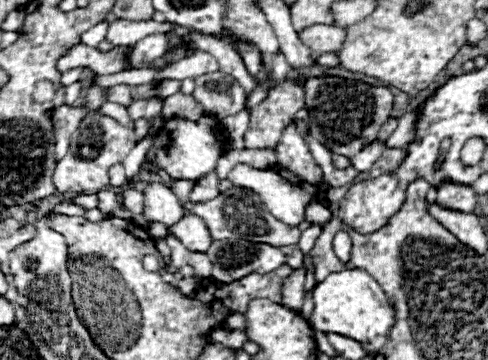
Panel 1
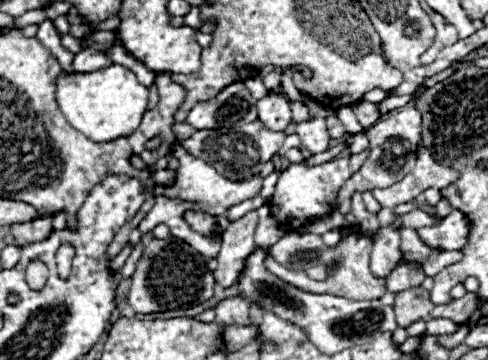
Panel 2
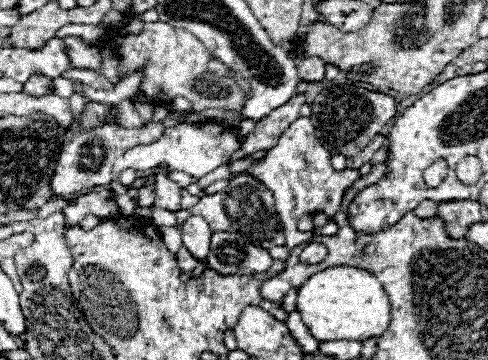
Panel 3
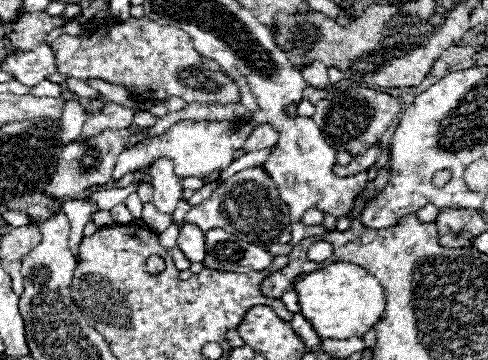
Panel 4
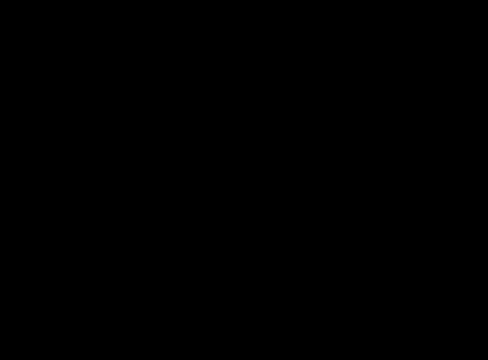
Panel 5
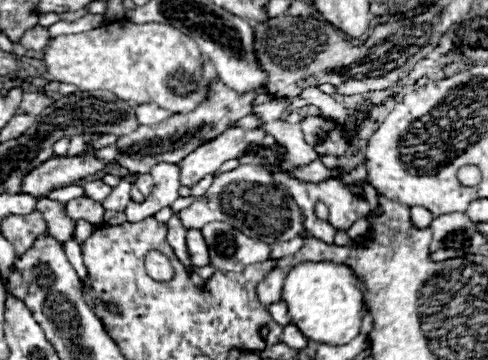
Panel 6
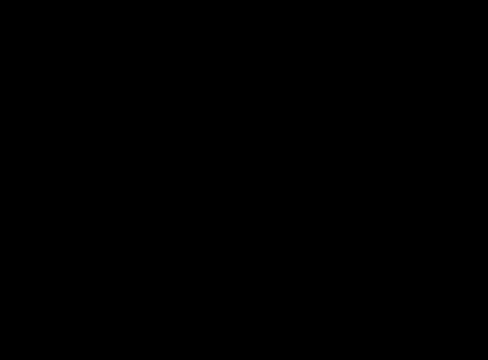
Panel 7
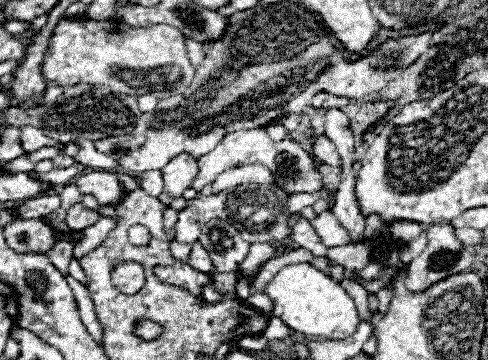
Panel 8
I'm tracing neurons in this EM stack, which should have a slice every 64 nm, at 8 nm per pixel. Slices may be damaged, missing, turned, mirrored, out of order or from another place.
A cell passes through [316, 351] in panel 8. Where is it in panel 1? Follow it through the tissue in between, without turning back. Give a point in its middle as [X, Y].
[351, 350]

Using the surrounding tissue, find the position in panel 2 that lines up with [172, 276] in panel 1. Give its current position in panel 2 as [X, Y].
[280, 67]

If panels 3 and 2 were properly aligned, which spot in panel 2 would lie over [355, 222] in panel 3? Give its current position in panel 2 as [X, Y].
[126, 182]

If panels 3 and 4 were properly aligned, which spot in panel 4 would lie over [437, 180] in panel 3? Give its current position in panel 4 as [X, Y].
[446, 182]

